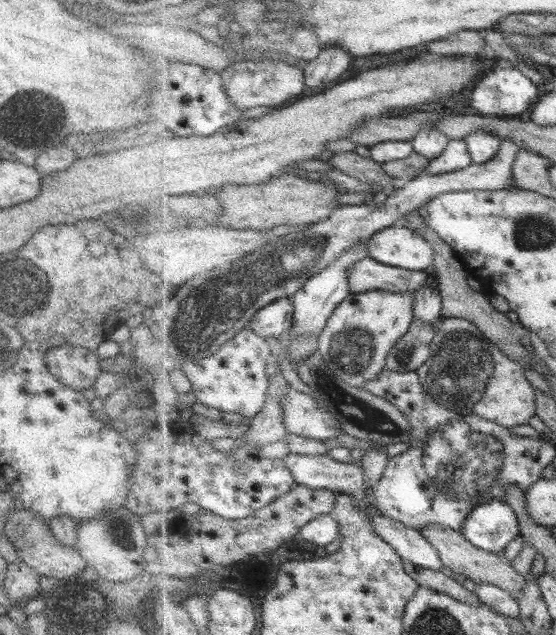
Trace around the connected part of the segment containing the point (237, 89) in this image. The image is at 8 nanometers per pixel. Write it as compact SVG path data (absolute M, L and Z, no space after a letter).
M282 60L238 61L231 63L230 68L222 71L222 75L224 86L233 98L233 103L243 111L262 106L281 108L295 102L296 97L304 94L304 87L307 87L305 69L292 67Z

